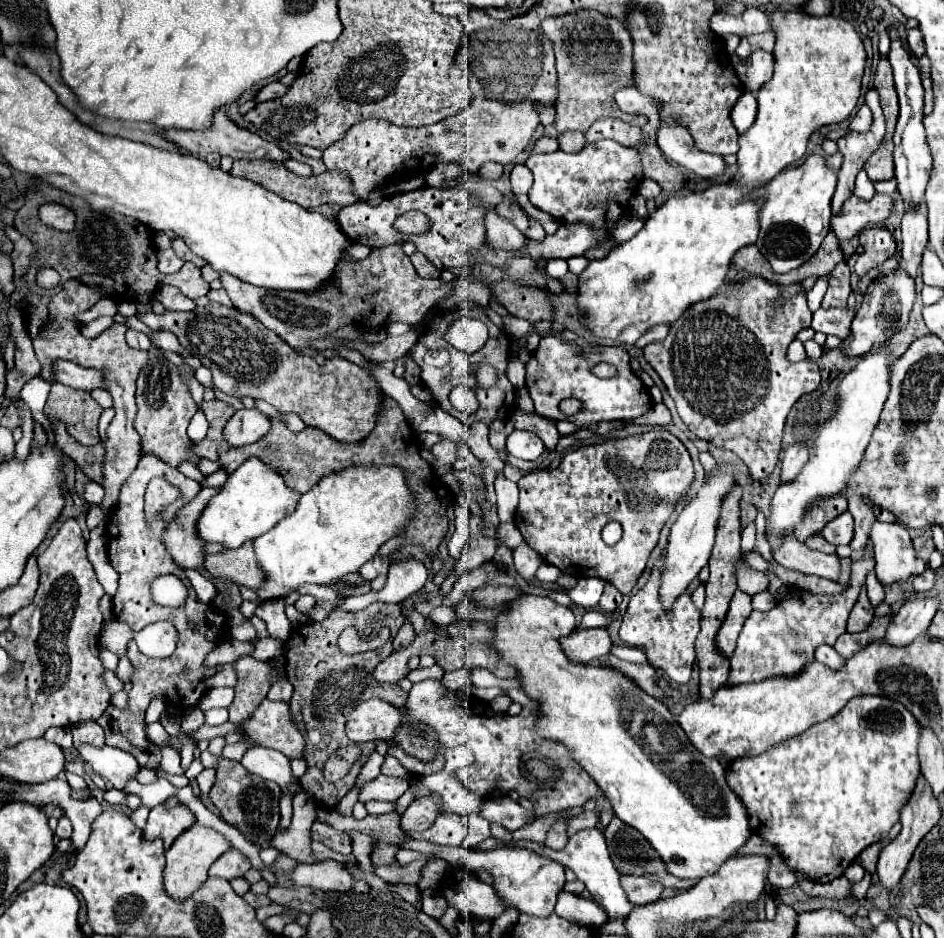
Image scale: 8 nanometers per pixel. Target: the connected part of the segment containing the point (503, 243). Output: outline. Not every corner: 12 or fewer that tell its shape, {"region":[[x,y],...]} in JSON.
{"region":[[495,209],[485,213],[489,245],[521,249],[525,235]]}

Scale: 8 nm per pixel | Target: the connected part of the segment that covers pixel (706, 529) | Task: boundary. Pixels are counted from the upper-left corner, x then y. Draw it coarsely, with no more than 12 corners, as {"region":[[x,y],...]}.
{"region":[[727,467],[703,483],[671,527],[659,599],[675,599],[707,565]]}

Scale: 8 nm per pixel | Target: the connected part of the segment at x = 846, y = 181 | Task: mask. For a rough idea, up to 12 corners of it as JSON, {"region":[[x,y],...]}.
{"region":[[869,89],[865,103],[871,129],[850,131],[837,141],[843,165],[833,195],[833,213],[853,195],[853,185],[885,135],[879,95]]}

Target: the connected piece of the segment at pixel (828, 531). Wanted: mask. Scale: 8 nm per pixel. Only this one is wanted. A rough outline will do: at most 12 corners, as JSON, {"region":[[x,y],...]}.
{"region":[[845,511],[821,529],[833,545],[849,545],[853,517]]}

